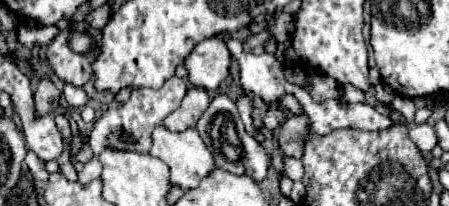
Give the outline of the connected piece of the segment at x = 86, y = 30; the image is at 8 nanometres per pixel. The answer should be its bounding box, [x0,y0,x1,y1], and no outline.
[44,22,102,86]

